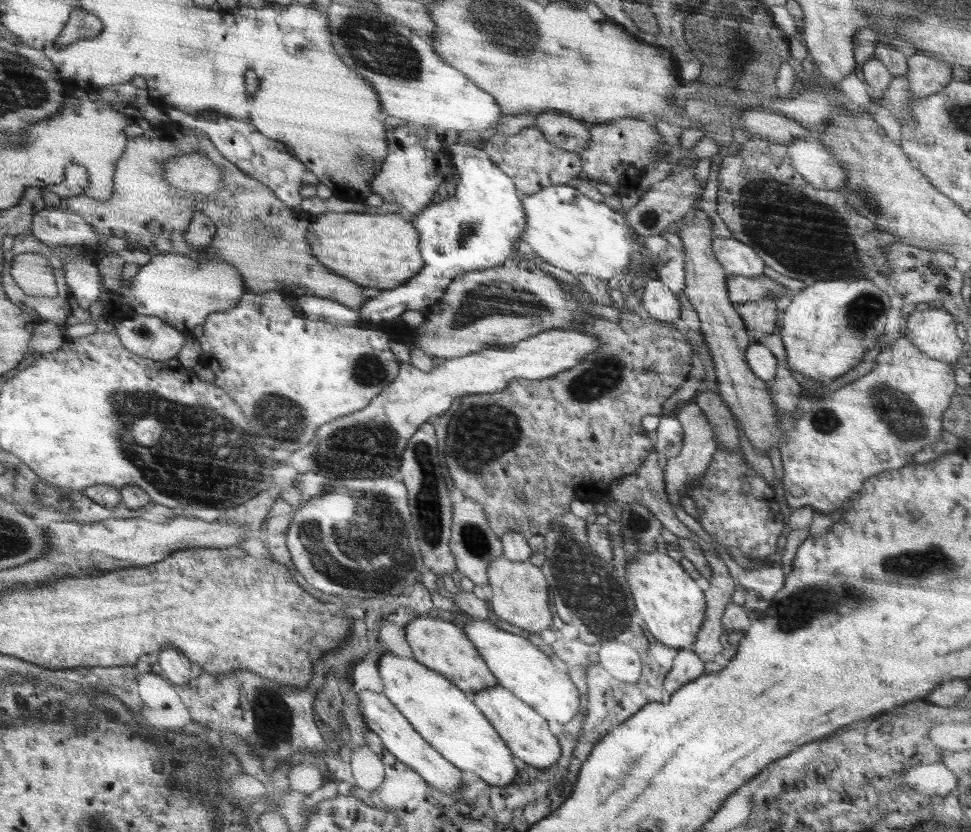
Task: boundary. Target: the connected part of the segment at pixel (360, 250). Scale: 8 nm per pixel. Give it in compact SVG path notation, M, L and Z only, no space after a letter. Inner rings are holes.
M326 212L311 222L311 232L307 233L311 254L324 266L342 277L352 279L363 287L392 289L403 285L416 276L426 264L420 246L420 234L415 223L398 213L371 214L354 212Z

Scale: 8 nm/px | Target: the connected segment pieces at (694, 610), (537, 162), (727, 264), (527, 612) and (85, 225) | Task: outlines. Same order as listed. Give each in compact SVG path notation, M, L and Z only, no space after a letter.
M659 549L634 556L620 571L631 588L637 614L642 615L646 628L657 642L676 651L690 649L707 620L708 606L706 593L682 565Z
M535 125L524 128L514 136L490 133L485 136L485 142L486 146L482 150L488 150L488 154L492 154L491 161L515 181L522 196L536 194L550 186L570 184L570 180L574 180L582 172L583 162L579 153L548 142L543 131Z
M715 237L714 254L728 275L755 277L762 275L766 268L753 248L734 237Z
M498 557L492 562L492 570L487 570L487 574L492 574L490 588L492 588L493 596L488 601L495 620L506 620L514 626L528 630L534 634L534 638L537 638L542 630L552 626L547 577L540 572L538 566L530 564L529 560L512 562L506 557Z
M46 207L42 212L38 212L32 234L53 246L98 246L100 238L95 226L84 216L59 207Z

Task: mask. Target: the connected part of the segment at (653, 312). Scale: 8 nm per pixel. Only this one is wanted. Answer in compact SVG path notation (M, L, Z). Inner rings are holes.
M654 275L647 278L642 286L642 307L648 311L648 315L652 319L676 325L680 320L681 304L670 288Z

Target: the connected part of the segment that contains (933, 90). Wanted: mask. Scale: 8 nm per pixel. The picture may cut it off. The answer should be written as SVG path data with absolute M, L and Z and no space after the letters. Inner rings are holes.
M924 54L907 57L911 92L917 98L930 97L939 93L952 82L951 64L943 59L930 58Z

